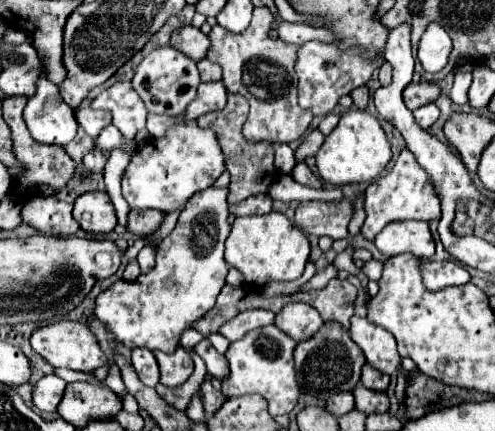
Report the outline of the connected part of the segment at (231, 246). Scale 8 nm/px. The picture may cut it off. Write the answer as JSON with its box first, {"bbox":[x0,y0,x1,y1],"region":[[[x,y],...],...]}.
{"bbox":[225,212,309,286],"region":[[[269,212],[263,216],[237,216],[227,238],[225,260],[229,266],[237,268],[249,284],[263,286],[271,280],[295,280],[303,274],[309,260],[309,240],[281,212]]]}

